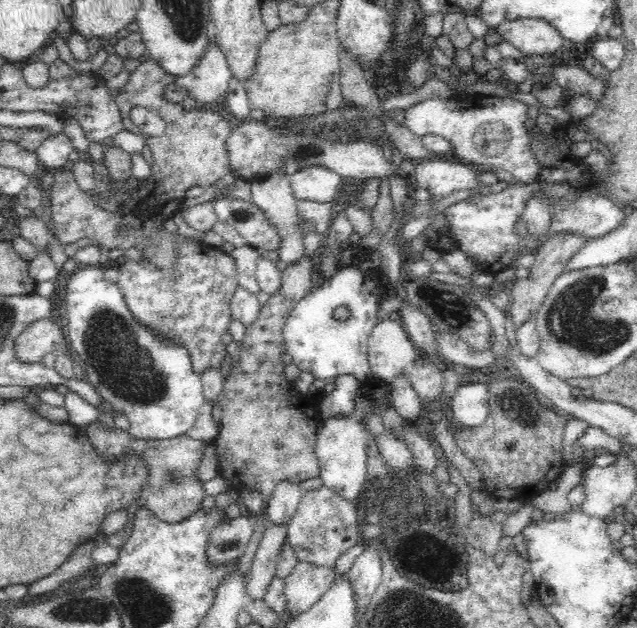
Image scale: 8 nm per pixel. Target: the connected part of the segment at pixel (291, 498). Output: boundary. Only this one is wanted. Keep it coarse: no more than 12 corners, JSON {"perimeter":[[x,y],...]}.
{"perimeter":[[280,481],[265,504],[268,525],[288,525],[306,490]]}

